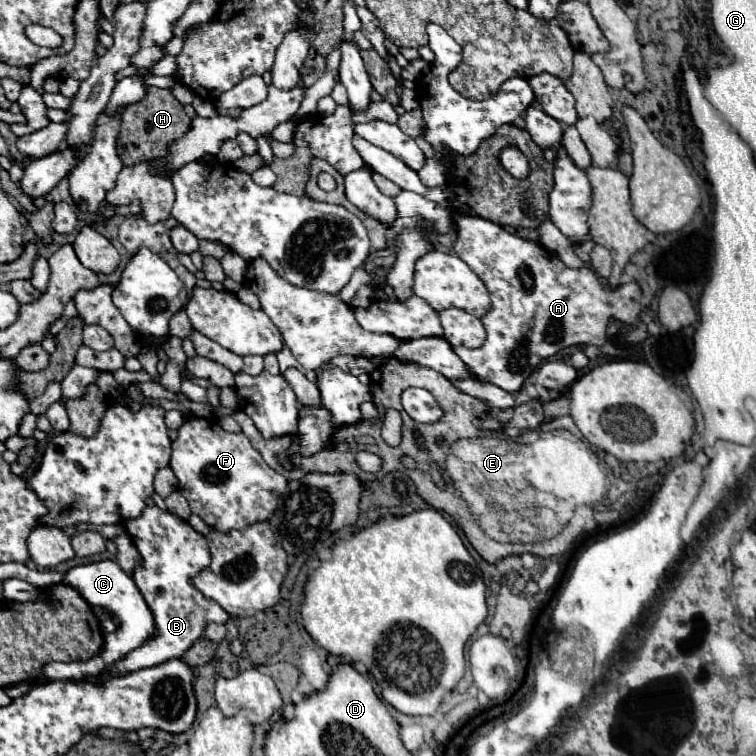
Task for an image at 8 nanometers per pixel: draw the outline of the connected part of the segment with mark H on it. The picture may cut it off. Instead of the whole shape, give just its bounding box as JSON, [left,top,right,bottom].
[117,87,191,167]

